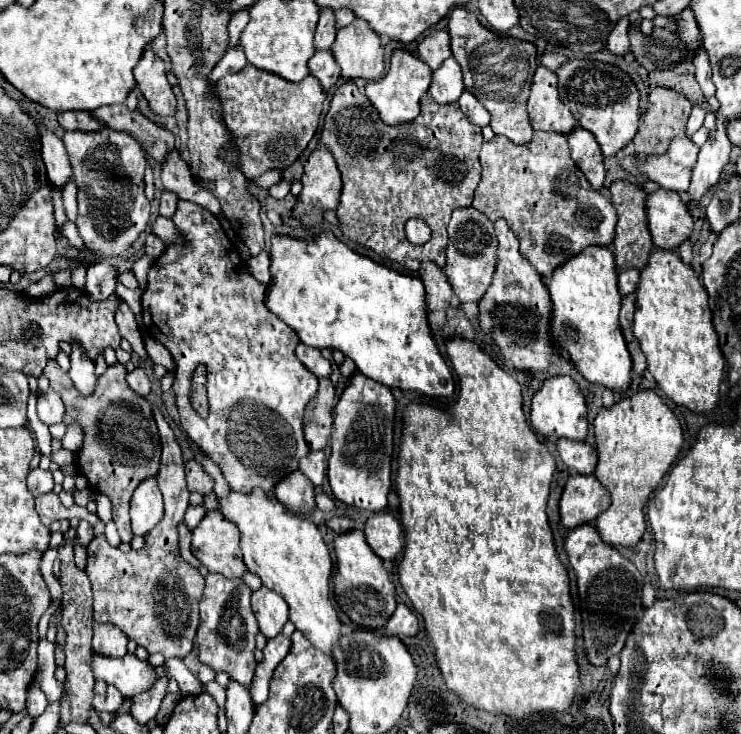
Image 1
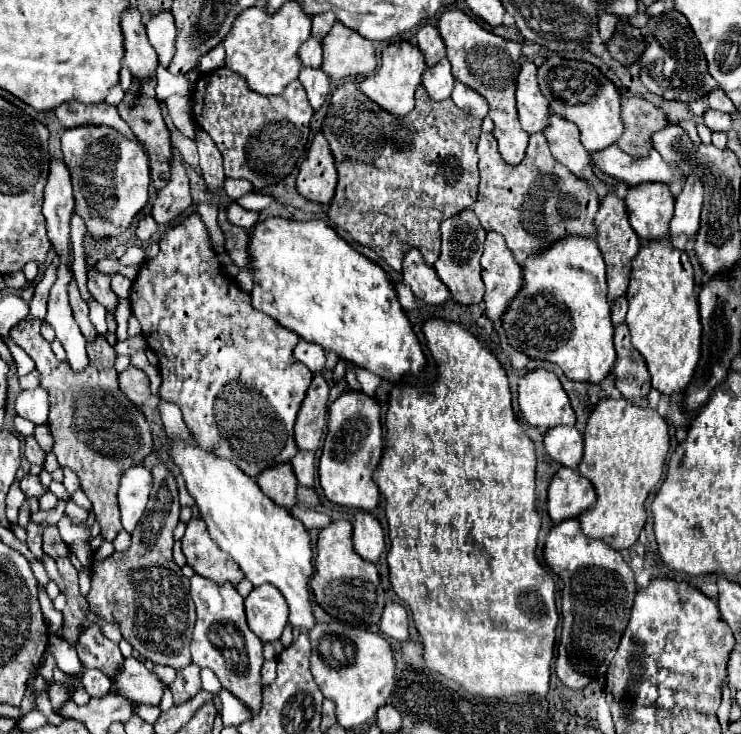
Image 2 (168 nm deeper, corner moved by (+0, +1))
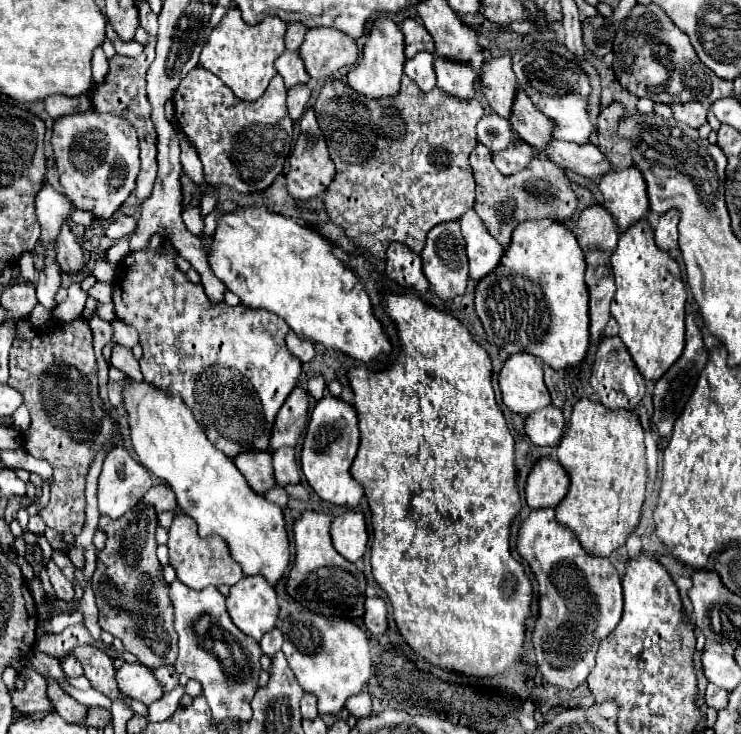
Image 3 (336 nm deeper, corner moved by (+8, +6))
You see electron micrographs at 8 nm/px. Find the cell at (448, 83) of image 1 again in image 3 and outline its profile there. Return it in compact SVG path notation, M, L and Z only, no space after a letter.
M418 53L416 57L408 59L404 65L404 73L416 81L416 85L428 93L436 87L436 73L434 73L434 55L432 53Z

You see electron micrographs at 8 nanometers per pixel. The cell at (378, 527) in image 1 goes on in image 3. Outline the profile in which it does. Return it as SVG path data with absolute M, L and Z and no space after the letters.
M346 511L332 521L332 543L336 551L348 559L348 561L358 561L368 543L368 531L366 531L366 519L360 511Z

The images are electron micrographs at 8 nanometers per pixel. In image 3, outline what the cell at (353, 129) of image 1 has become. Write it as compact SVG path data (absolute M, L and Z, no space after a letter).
M404 75L402 79L402 89L400 89L400 95L398 97L382 97L382 99L368 99L360 93L356 93L350 85L346 85L344 81L336 79L336 81L330 81L322 87L320 95L318 95L318 101L314 105L314 111L316 111L316 119L318 119L318 125L326 137L326 143L328 143L328 149L330 149L330 157L336 165L336 175L334 175L334 181L328 185L326 189L326 195L324 195L324 205L326 205L326 213L330 217L332 223L336 223L338 227L344 229L344 233L358 245L358 247L364 247L368 249L376 259L384 259L386 257L386 249L390 243L398 241L398 243L404 243L406 247L410 247L414 253L422 253L424 245L426 245L426 235L428 231L438 225L438 223L444 223L444 221L454 221L454 219L460 219L460 215L464 215L466 211L470 211L474 207L474 175L472 175L472 167L470 167L470 153L472 149L476 147L476 123L480 121L480 117L486 113L484 105L478 101L478 99L472 99L472 101L464 101L464 99L458 99L458 97L452 97L452 95L446 95L442 89L432 89L430 93L422 93L418 89L418 85L408 79Z

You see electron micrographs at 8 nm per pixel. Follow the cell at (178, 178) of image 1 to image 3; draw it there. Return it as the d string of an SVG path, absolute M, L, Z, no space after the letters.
M146 1L138 3L138 15L140 15L140 25L150 33L150 41L146 43L146 49L140 57L122 57L122 55L114 55L110 59L110 71L106 75L104 85L96 87L92 91L92 103L96 111L104 111L110 115L118 115L124 117L126 121L130 121L130 125L136 129L138 133L138 141L140 141L140 173L136 179L136 197L138 201L144 201L150 193L152 193L152 185L154 185L154 177L156 177L156 131L154 125L150 121L150 105L146 99L146 71L150 67L150 63L154 61L154 43L156 43L156 29L158 29L158 15L152 13L150 5Z

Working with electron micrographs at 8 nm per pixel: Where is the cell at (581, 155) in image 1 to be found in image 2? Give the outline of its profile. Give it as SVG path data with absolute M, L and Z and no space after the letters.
M550 114L548 126L544 128L544 136L548 140L552 156L568 166L572 174L582 176L582 170L590 164L590 154L580 144L580 132L572 122L566 122L564 118L558 118L556 114Z

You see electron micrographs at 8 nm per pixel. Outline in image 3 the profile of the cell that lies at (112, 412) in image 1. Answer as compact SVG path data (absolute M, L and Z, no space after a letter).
M76 319L70 323L56 323L50 335L38 333L36 339L16 339L10 349L10 379L8 385L20 389L24 393L24 405L30 411L32 423L30 429L22 435L26 451L36 459L46 459L54 467L54 483L50 503L40 511L44 523L58 533L80 535L86 521L86 475L88 469L98 455L98 451L110 453L116 445L118 423L112 421L110 413L104 409L104 401L98 393L98 369L96 355L92 347L92 331L84 319Z

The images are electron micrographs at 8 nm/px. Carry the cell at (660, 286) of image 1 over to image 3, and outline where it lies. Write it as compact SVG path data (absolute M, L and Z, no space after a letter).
M648 219L638 221L626 233L620 235L618 247L610 259L612 273L616 277L616 295L612 299L612 317L618 321L620 339L628 347L634 363L638 365L642 377L646 381L658 381L680 357L684 351L684 317L686 317L686 287L680 277L680 265L676 263L670 253L662 251L654 241L654 231Z

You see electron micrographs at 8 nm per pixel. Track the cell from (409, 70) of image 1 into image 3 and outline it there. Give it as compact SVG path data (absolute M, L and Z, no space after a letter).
M378 17L372 31L370 31L370 37L364 45L362 59L348 73L348 85L352 89L356 89L358 93L370 97L370 99L396 97L400 93L400 79L402 79L402 73L404 73L404 63L406 63L406 55L404 55L404 35L402 35L402 31L398 29L398 25L392 19Z

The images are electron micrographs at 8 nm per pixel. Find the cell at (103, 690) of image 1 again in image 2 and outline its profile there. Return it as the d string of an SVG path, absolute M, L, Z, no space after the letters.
M80 666L76 672L82 678L82 686L90 696L106 696L110 690L110 678L106 678L100 670L86 670Z

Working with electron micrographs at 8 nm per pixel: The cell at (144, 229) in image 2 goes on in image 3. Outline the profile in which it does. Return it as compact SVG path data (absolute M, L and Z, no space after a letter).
M120 215L106 229L106 237L122 239L122 237L130 237L134 231L136 231L136 219L132 215Z

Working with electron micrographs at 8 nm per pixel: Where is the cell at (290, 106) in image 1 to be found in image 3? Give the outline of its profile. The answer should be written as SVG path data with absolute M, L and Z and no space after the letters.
M204 67L192 69L174 91L176 121L194 143L204 165L206 181L212 185L228 185L240 193L266 189L280 175L292 145L292 119L286 107L288 89L284 79L276 75L266 95L258 101L238 99L214 73Z

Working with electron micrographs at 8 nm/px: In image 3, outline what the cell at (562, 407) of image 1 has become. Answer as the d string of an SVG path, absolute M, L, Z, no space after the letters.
M528 353L510 355L500 371L498 383L502 401L512 413L530 415L552 403L550 391L544 385L542 363Z

